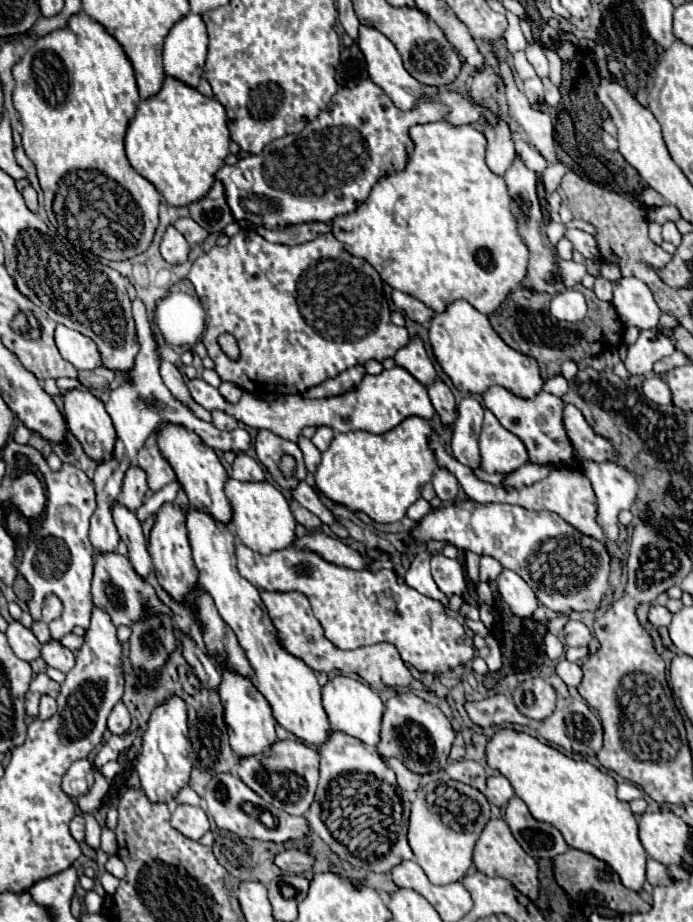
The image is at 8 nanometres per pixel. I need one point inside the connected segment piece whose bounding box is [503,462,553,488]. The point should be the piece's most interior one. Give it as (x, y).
(526, 475)

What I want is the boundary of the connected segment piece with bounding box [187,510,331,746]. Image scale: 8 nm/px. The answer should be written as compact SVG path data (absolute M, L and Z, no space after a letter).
M199 510L187 514L187 530L193 548L193 560L199 570L199 584L213 598L219 616L235 632L239 646L253 668L253 682L271 704L275 720L305 744L323 744L331 732L331 726L321 704L321 686L315 678L315 672L281 646L277 628L265 610L259 590L251 582L245 582L241 574L237 574L237 562L233 554L235 538L231 530Z

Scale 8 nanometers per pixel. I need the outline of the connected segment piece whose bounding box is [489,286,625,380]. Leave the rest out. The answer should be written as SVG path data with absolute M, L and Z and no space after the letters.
M579 286L579 290L585 294L587 298L587 318L575 324L569 322L561 322L557 318L553 318L549 314L549 300L551 296L547 294L537 294L533 290L527 288L515 288L507 300L489 314L491 326L495 328L495 332L503 338L503 342L507 346L511 346L513 350L519 350L521 354L533 356L541 370L543 370L543 378L549 380L553 376L557 376L561 372L561 364L567 360L573 362L581 362L583 358L601 354L607 348L617 348L623 340L623 324L617 318L617 312L613 310L611 302L601 302L593 290L587 290L583 286Z

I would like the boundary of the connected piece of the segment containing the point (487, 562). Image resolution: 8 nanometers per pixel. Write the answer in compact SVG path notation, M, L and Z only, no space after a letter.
M481 556L481 582L487 582L487 584L495 582L497 576L501 574L501 570L503 570L503 566L495 558Z

